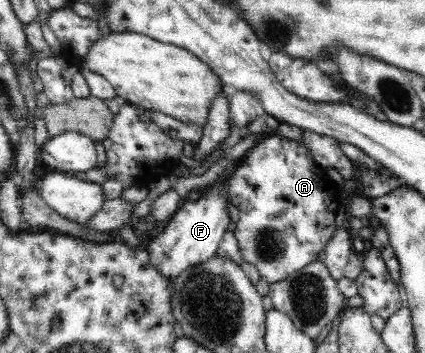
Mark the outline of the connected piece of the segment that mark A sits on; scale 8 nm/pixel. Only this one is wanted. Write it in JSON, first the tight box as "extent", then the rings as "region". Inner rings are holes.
{"extent":[227,132,342,284],"region":[[[279,132],[263,135],[259,142],[248,150],[227,188],[232,204],[241,211],[235,236],[239,241],[243,260],[253,263],[260,278],[273,284],[285,280],[295,271],[317,261],[331,235],[336,229],[336,215],[342,204],[340,189],[329,178],[326,169],[315,163],[311,150],[297,140],[289,140]]]}

